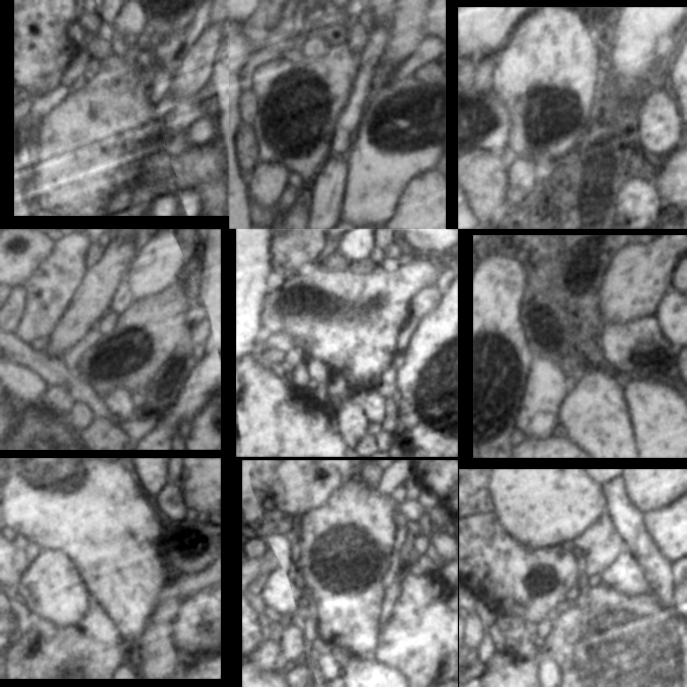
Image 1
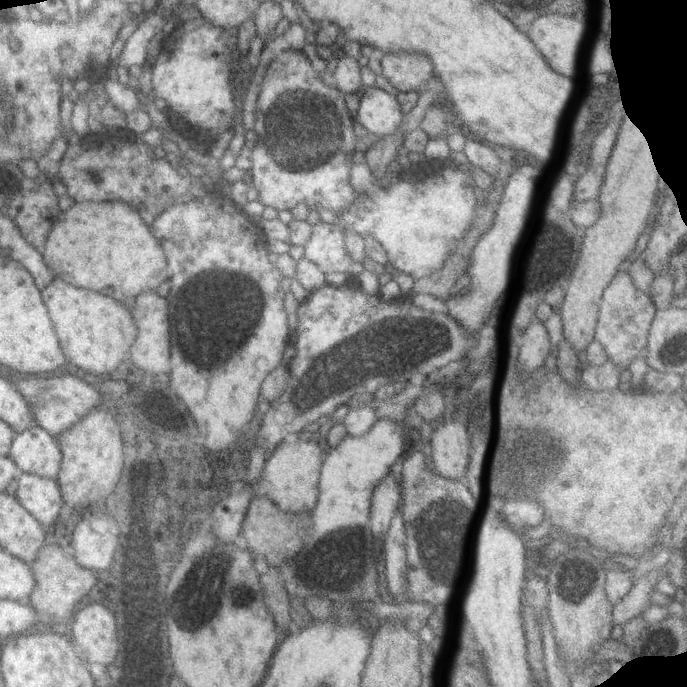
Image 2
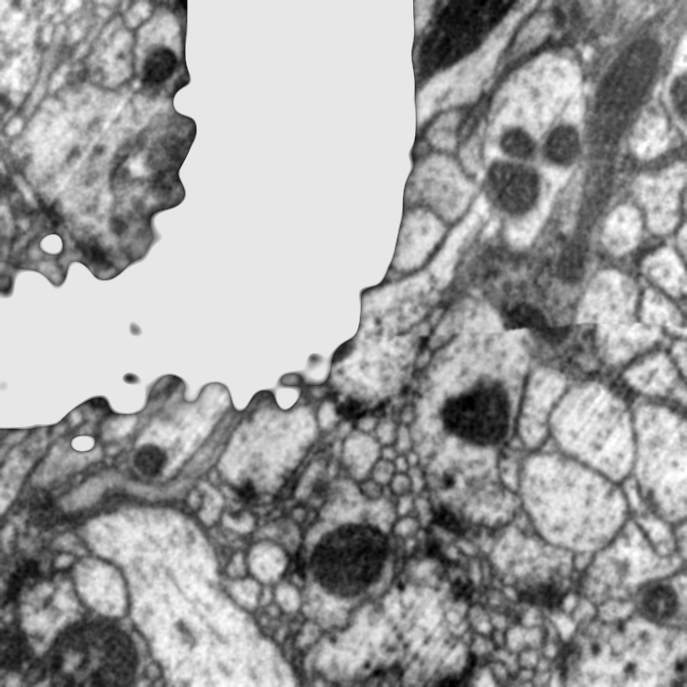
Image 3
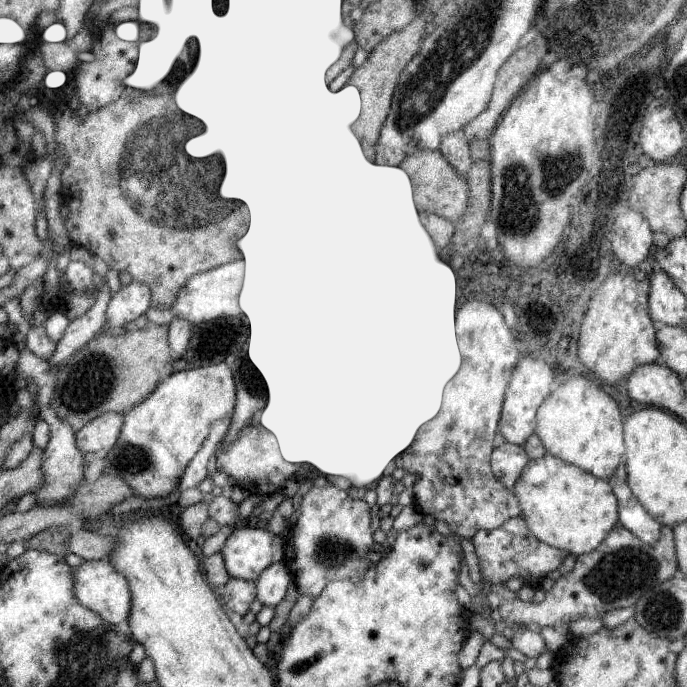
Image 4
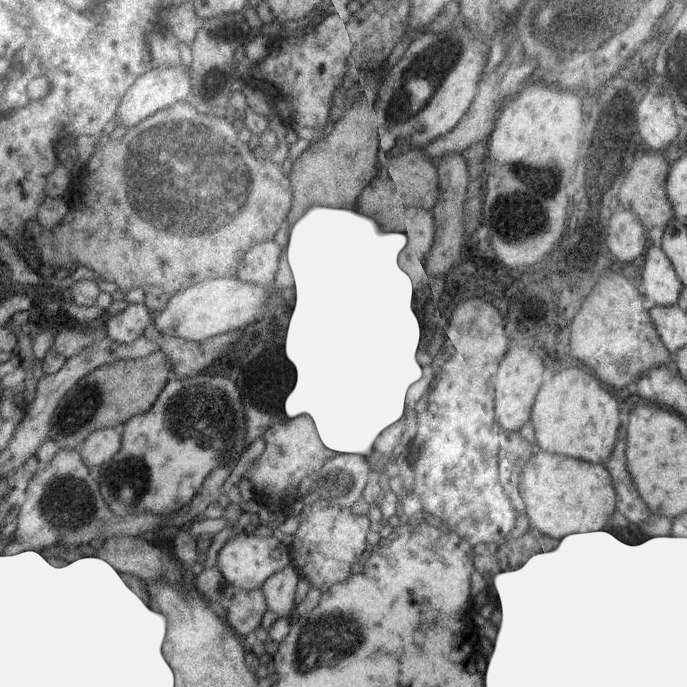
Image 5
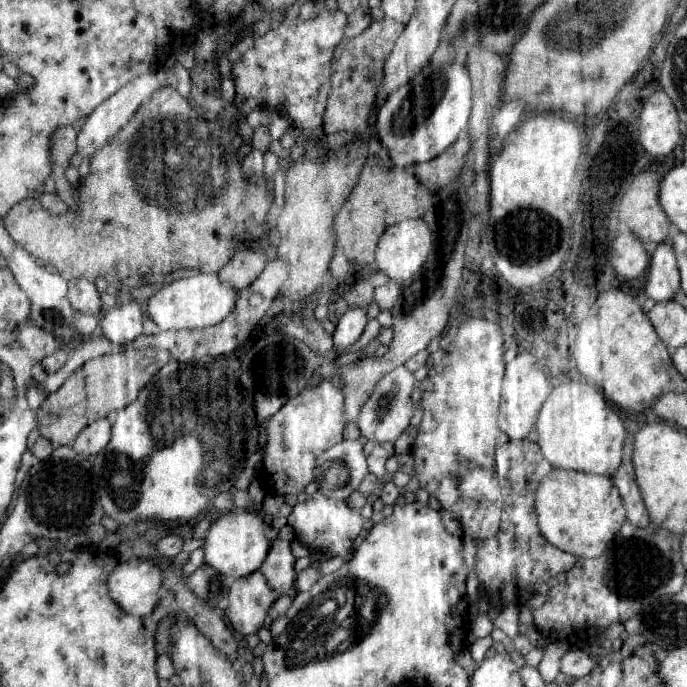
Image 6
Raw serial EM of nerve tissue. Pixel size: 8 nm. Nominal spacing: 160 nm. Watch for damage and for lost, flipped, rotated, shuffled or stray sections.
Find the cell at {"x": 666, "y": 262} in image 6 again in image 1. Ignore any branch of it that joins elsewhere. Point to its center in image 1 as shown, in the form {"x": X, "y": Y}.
{"x": 680, "y": 318}

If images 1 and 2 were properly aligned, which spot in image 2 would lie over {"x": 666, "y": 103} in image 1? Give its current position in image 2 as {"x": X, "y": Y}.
{"x": 93, "y": 655}

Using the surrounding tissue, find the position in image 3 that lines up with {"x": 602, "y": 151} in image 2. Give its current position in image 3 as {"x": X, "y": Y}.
{"x": 32, "y": 447}

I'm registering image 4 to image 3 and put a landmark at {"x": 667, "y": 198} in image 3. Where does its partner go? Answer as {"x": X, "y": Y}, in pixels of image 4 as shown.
{"x": 679, "y": 198}

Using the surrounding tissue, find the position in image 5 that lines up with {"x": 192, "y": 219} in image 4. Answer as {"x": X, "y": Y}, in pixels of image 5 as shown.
{"x": 196, "y": 230}

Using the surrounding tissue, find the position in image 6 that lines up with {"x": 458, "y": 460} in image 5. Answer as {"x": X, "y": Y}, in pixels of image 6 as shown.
{"x": 454, "y": 449}

